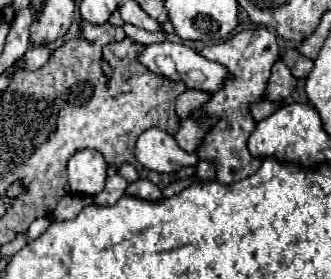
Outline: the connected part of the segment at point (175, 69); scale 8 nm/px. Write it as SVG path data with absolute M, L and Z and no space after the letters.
M164 41L164 43L158 43L158 45L148 45L140 57L142 65L146 65L150 71L154 71L156 75L162 75L162 77L168 77L172 81L182 81L186 87L190 89L200 89L200 91L206 91L206 93L212 93L212 91L218 91L224 83L224 79L228 77L228 71L220 65L220 63L214 63L214 61L208 61L204 59L198 51L186 47L184 43L170 43L170 41Z

